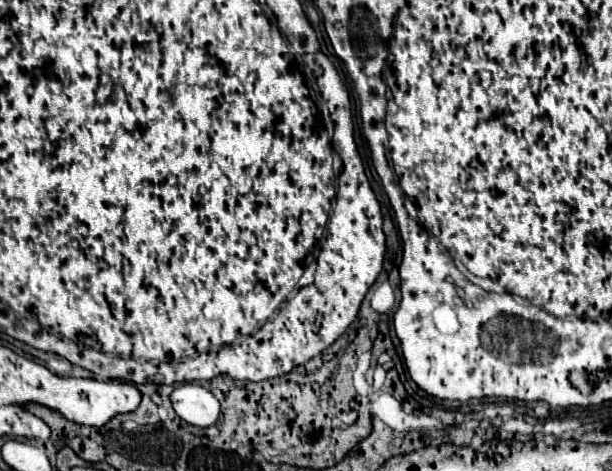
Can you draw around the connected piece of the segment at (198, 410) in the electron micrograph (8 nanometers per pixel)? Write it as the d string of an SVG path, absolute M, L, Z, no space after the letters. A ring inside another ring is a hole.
M184 383L178 385L172 395L172 405L180 419L184 419L190 425L196 427L210 427L218 421L220 415L220 403L218 399L202 385L196 383Z

